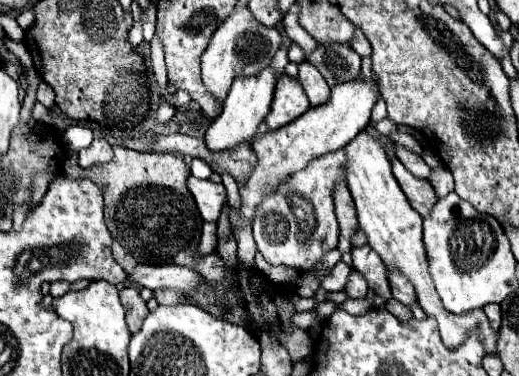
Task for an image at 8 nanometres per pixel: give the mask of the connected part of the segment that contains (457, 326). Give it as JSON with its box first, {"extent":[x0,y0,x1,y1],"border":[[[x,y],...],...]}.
{"extent":[343,132,499,356],"border":[[[361,132],[343,150],[345,150],[345,158],[347,158],[347,162],[345,162],[347,186],[353,194],[355,206],[357,206],[359,228],[365,230],[369,246],[383,258],[387,268],[399,270],[415,286],[417,300],[419,300],[423,312],[437,320],[443,344],[449,350],[457,350],[477,330],[485,352],[497,356],[499,334],[489,326],[489,320],[482,308],[468,312],[467,316],[451,314],[443,308],[441,298],[435,290],[433,278],[429,274],[429,262],[427,262],[427,252],[425,252],[425,244],[423,244],[423,218],[409,206],[405,194],[394,175],[391,174],[391,162],[387,158],[385,150],[381,148],[381,144],[371,134]]]}

